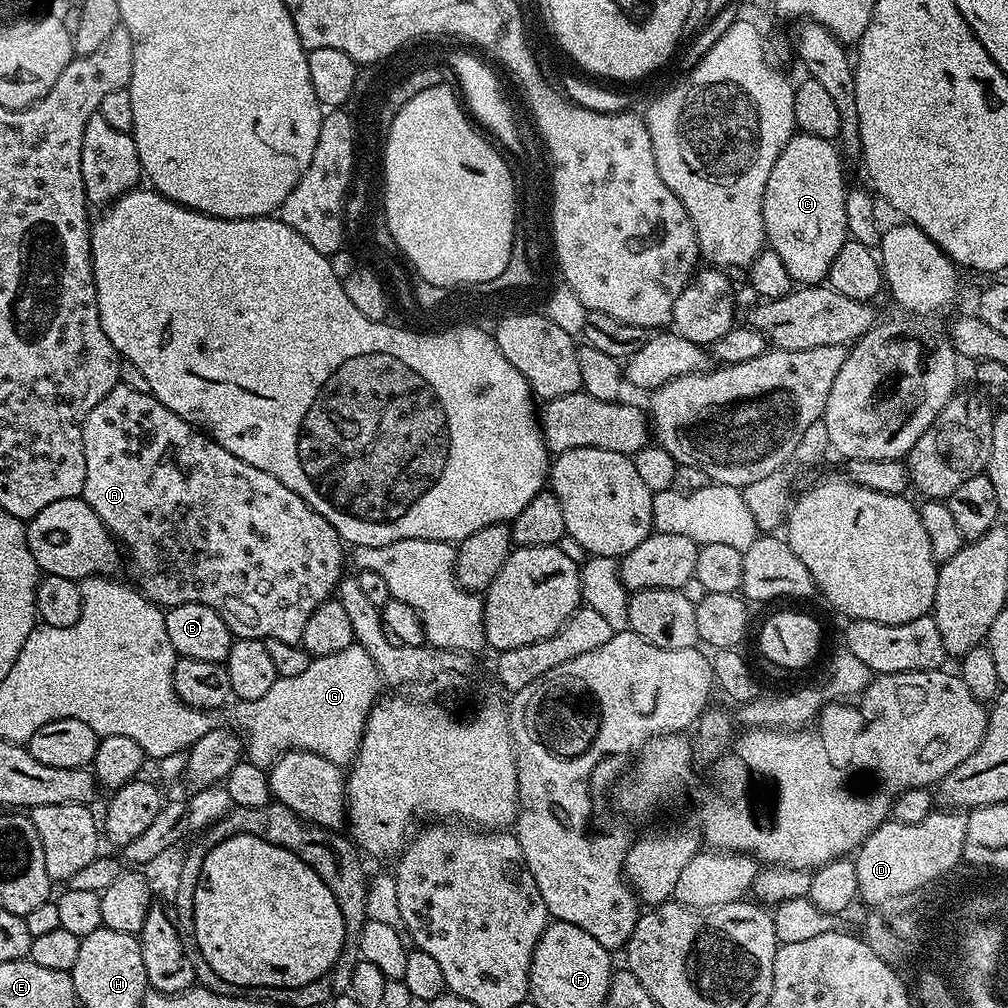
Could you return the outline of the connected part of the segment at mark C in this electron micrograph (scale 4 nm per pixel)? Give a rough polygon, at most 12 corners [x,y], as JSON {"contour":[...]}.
{"contour":[[800,132],[762,198],[764,239],[819,285],[849,239],[841,149]]}

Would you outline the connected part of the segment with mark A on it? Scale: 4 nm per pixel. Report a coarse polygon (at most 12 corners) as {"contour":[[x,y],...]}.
{"contour":[[151,392],[86,414],[82,498],[167,610],[299,644],[334,526]]}

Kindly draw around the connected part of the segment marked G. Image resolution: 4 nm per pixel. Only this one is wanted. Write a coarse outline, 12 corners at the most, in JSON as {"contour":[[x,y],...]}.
{"contour":[[364,647],[315,657],[231,723],[246,759],[348,766],[382,688]]}

